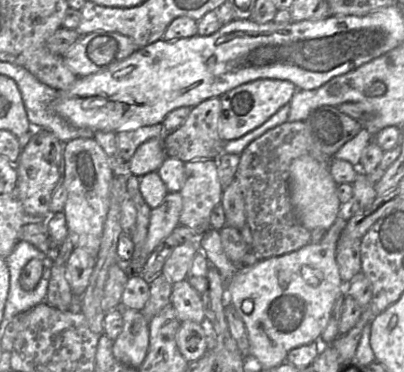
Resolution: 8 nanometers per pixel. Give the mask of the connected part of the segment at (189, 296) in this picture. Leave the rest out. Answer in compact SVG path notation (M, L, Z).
M184 280L173 284L171 304L174 307L180 323L193 321L202 324L205 314L201 295Z

